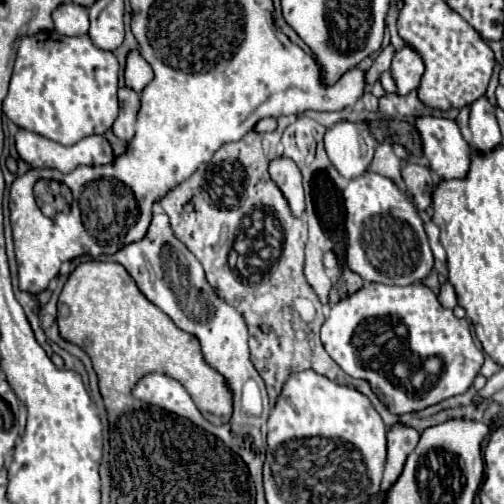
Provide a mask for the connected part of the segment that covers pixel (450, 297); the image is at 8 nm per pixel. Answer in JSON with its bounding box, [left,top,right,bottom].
[438,283,458,309]

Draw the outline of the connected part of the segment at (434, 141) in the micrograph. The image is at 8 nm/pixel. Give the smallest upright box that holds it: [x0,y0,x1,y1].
[416,117,470,181]

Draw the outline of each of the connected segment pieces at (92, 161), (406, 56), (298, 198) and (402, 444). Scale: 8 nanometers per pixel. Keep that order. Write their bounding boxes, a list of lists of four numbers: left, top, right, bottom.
[[16,129,114,173],[390,45,424,97],[270,159,304,217],[378,425,420,501]]

